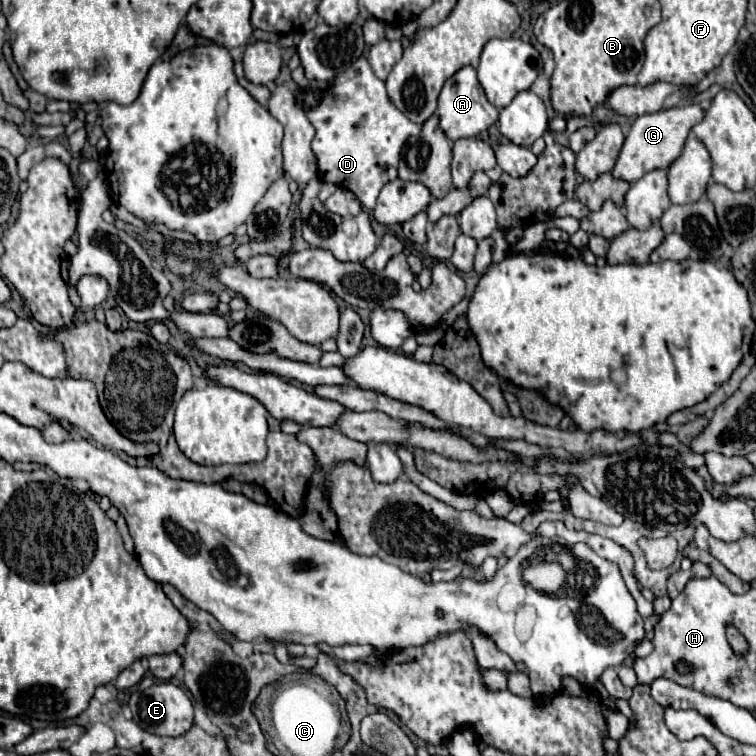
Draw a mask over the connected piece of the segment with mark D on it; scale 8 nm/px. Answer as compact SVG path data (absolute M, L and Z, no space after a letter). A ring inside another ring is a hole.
M360 57L348 71L340 73L318 107L308 113L310 123L316 129L312 151L318 159L318 173L322 181L336 183L352 191L364 209L374 209L380 189L398 177L400 149L408 137L420 135L422 125L410 121L396 109L386 93L384 81L380 81L368 61Z

